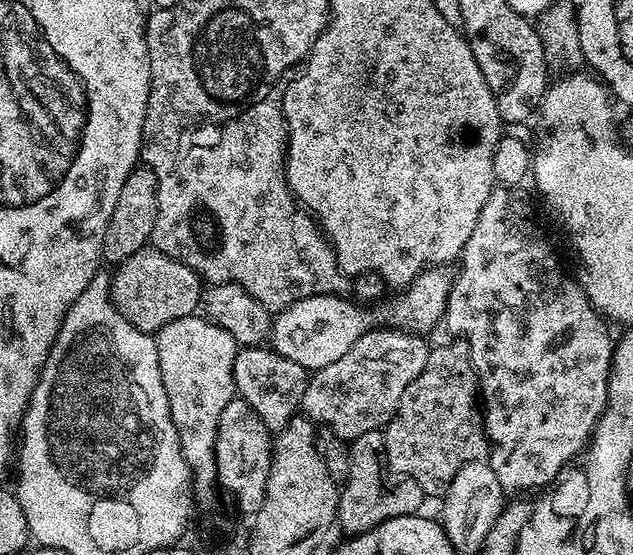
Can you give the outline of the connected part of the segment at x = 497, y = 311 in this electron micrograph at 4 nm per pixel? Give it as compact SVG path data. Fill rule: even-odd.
M495 187L488 195L488 203L484 203L484 211L480 211L480 219L476 219L476 228L473 229L468 243L464 243L462 248L460 258L462 270L458 274L456 272L453 274L444 314L444 325L454 332L451 334L461 335L464 338L470 352L470 362L478 375L482 423L486 430L486 438L490 440L488 462L506 495L526 495L529 489L542 491L553 486L561 478L562 470L586 448L602 414L602 408L606 405L606 383L610 377L610 360L614 357L615 346L612 337L610 341L609 327L611 326L607 324L602 314L592 307L592 303L584 295L577 280L571 274L569 277L562 270L562 265L558 262L549 239L542 234L542 229L534 218L534 209L530 206L529 199L517 192L520 191L514 187Z

